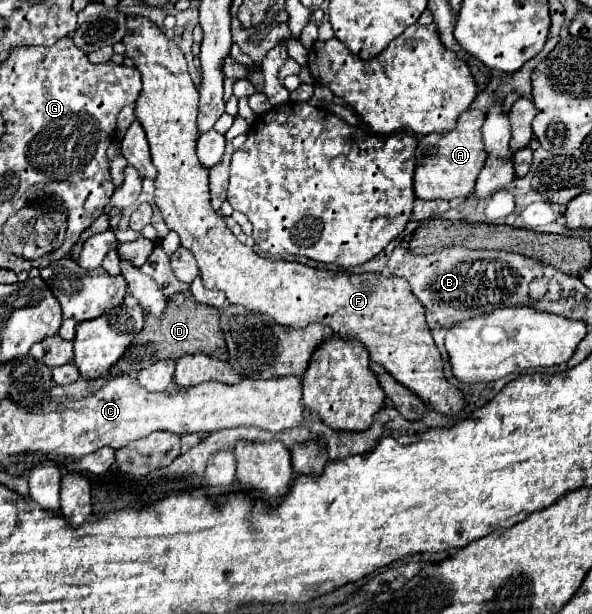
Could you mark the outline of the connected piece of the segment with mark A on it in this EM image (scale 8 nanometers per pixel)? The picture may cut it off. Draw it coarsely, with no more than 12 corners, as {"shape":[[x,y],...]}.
{"shape":[[482,111],[416,149],[418,199],[474,191],[486,161]]}

